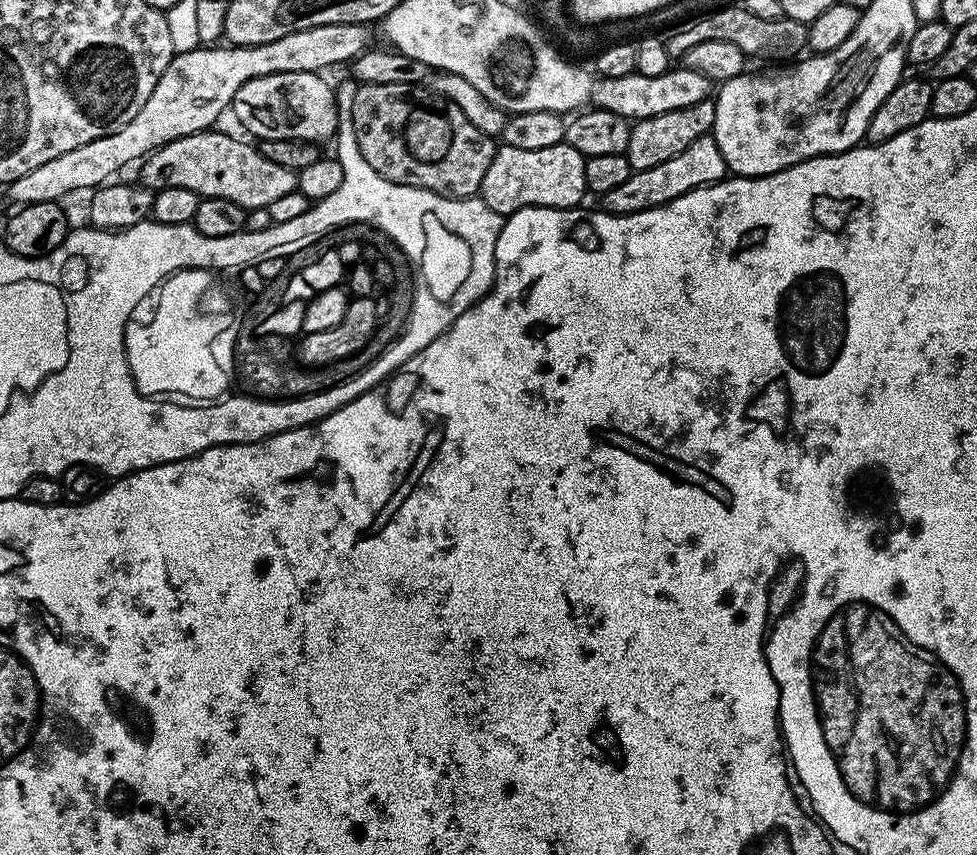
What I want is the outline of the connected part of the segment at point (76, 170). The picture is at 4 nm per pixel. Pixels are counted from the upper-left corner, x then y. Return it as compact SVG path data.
M327 24L298 30L294 34L286 34L286 38L249 48L201 46L189 52L177 52L168 69L158 78L150 98L146 98L146 106L142 106L142 110L138 110L138 114L122 126L122 130L94 138L94 142L86 142L86 146L78 146L78 150L70 150L38 166L38 170L30 174L22 174L22 178L7 185L6 192L13 205L23 206L51 200L60 202L65 199L63 196L80 192L83 188L95 190L109 183L119 168L135 160L143 161L164 144L180 136L211 129L215 125L212 123L231 109L234 94L238 94L238 90L254 78L287 72L320 74L325 71L323 68L332 68L335 64L347 65L369 47L368 30L363 24Z

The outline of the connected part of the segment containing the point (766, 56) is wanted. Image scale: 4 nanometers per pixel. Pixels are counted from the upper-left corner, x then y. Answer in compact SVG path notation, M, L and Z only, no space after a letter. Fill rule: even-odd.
M743 6L723 8L721 12L711 12L709 16L701 16L699 20L673 31L669 36L672 37L667 37L666 40L668 53L674 58L684 57L690 46L698 46L698 42L707 40L734 42L734 46L744 51L745 57L761 56L764 60L772 60L768 62L795 61L808 48L807 24L787 18L779 20L754 18L754 14L747 12Z

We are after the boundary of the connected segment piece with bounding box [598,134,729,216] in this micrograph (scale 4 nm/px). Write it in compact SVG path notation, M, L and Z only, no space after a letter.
M709 134L698 138L682 154L670 158L670 162L662 162L658 166L650 166L650 170L633 172L622 186L614 190L606 190L604 196L599 197L599 207L605 212L615 216L634 214L642 210L650 210L678 198L695 188L707 188L709 184L719 184L721 180L729 175L726 162L722 158L722 150L718 150L716 137Z

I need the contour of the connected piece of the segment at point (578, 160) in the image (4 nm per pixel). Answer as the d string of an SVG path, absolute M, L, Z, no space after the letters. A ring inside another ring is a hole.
M565 143L543 147L542 150L522 150L504 144L497 147L490 162L490 170L486 170L486 178L482 178L479 199L484 200L486 206L490 206L490 210L494 210L502 218L507 218L523 208L575 208L588 192L585 159L585 156L578 154L578 150L574 150L574 146Z

